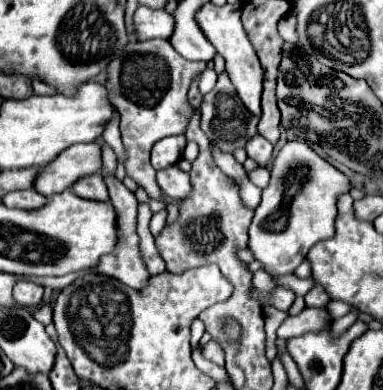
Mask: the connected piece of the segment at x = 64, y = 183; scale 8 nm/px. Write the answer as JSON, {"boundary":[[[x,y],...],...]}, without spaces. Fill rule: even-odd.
{"boundary":[[[95,142],[89,144],[73,144],[63,150],[51,164],[43,166],[37,172],[33,188],[43,194],[51,196],[69,188],[77,178],[95,174],[101,170],[101,148]]]}

